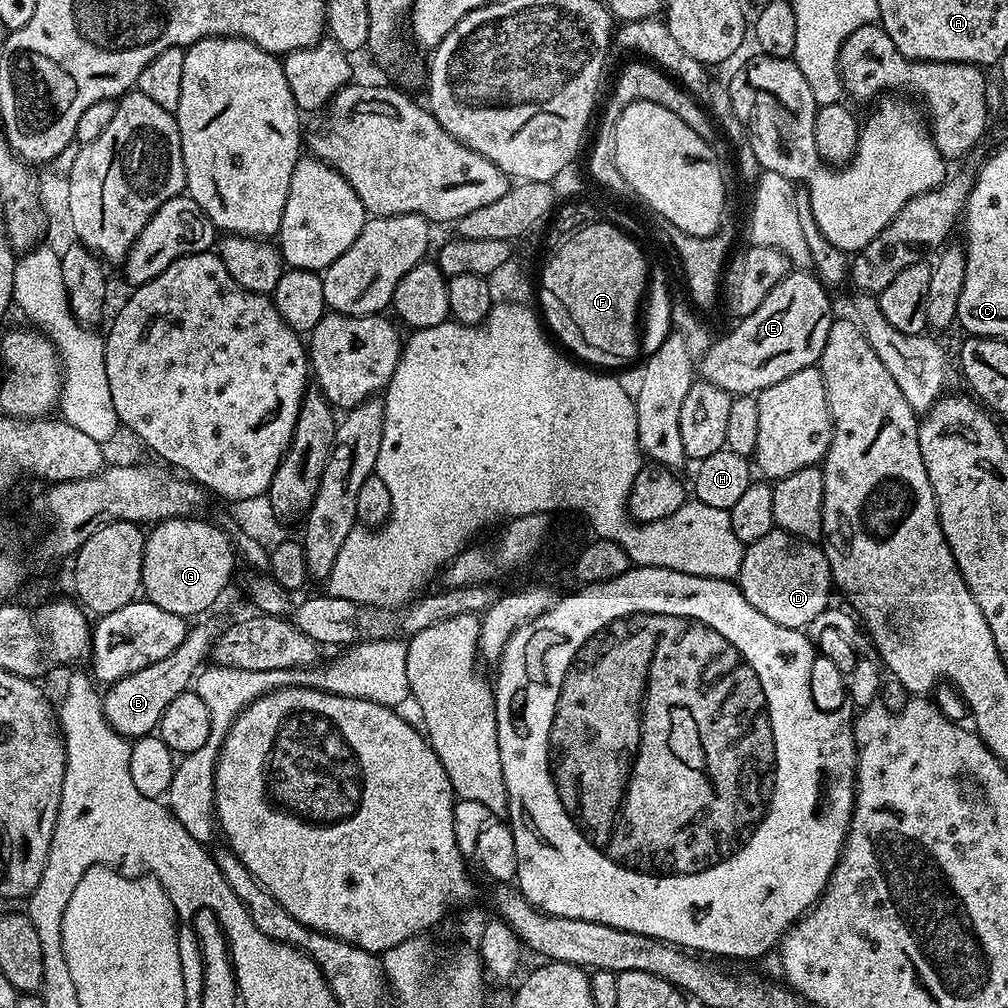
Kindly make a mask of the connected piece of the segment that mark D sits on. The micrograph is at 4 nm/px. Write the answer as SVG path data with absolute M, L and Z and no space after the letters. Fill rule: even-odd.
M779 530L767 532L758 538L758 542L745 547L738 587L746 602L750 602L754 610L762 610L770 622L801 630L807 629L814 618L825 615L828 595L834 592L830 566L824 557L823 547L819 543Z

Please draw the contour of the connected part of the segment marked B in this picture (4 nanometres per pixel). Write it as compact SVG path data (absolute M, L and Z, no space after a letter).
M204 624L198 625L197 628L195 625L184 639L182 646L174 650L174 654L107 685L102 696L104 723L117 735L125 738L139 738L155 733L159 729L160 719L166 706L170 706L170 702L181 699L187 693L184 692L187 688L189 691L190 685L205 663L204 656L206 660L213 643L214 632Z

